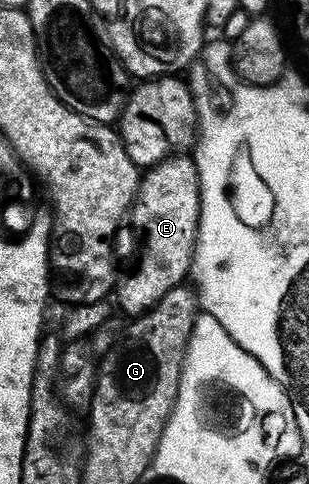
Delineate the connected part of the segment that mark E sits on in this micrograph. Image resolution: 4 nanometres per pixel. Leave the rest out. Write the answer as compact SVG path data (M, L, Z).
M176 153L170 159L162 159L155 166L146 168L139 181L139 192L129 211L129 219L135 226L135 239L139 242L139 255L131 259L127 272L118 276L113 288L114 298L119 298L119 307L130 317L138 317L151 310L169 293L169 289L180 286L188 278L191 270L191 257L199 233L199 171L190 154Z

